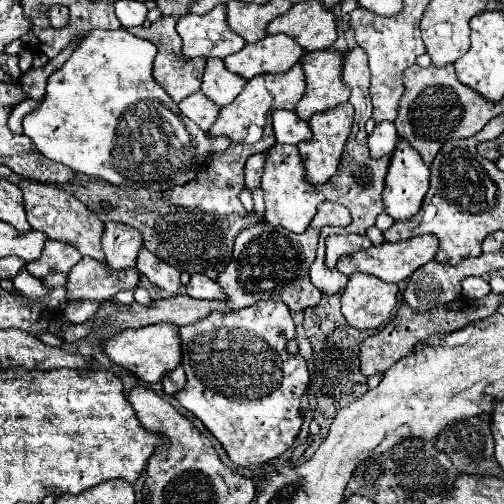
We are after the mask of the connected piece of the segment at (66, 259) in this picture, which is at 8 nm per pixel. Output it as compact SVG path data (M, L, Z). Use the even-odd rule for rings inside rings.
M47 240L45 252L41 254L41 258L35 260L35 262L29 262L27 270L35 278L45 278L53 270L69 272L81 258L83 256L79 254L79 250L75 246L65 244L61 240Z

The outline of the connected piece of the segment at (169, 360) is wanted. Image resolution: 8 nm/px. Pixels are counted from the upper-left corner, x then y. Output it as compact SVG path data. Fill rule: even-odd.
M153 324L149 328L123 330L101 342L103 354L117 366L145 384L161 382L161 376L181 364L181 340L177 340L177 328L173 324Z

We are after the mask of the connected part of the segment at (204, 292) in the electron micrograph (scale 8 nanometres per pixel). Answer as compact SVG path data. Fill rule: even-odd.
M191 274L185 290L193 298L207 298L207 300L221 298L219 284L215 280L211 280L211 278L207 278L205 274Z

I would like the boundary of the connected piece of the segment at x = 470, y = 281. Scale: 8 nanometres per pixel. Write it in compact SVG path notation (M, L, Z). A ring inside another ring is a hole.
M469 276L469 278L461 280L461 288L463 288L463 296L467 296L467 298L481 298L481 296L489 294L489 284L477 276Z

